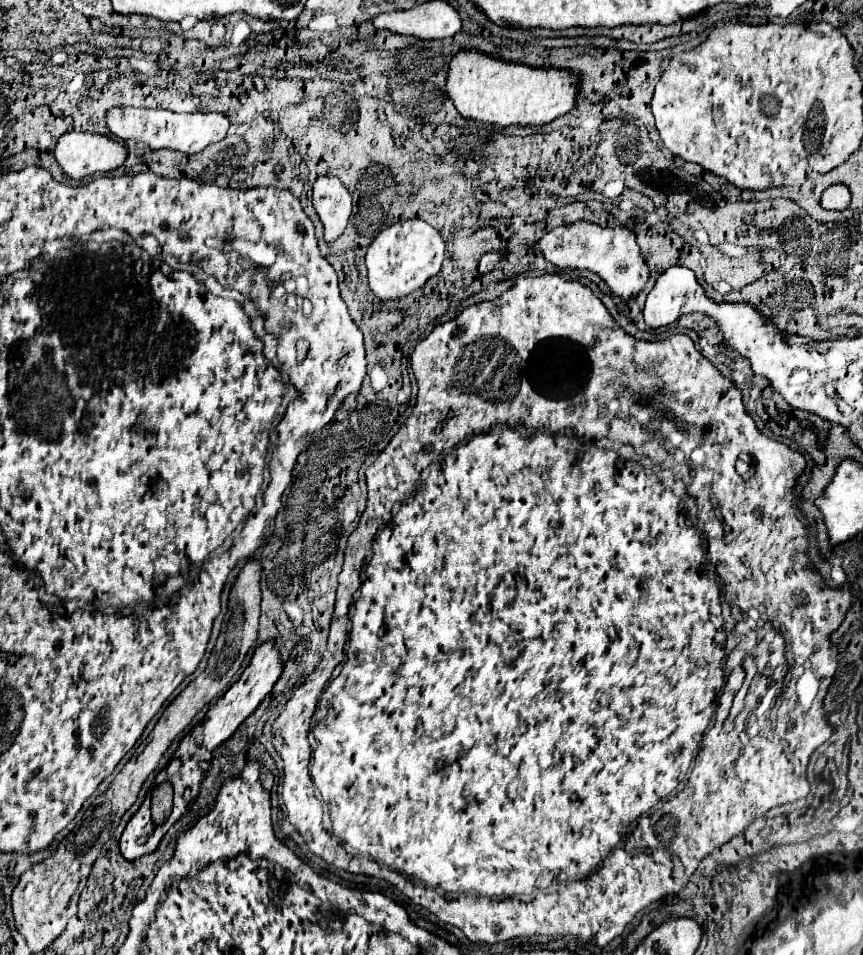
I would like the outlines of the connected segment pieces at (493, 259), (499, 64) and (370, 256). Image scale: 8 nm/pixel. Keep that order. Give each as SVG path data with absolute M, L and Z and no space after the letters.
M498 252L484 254L482 260L480 260L480 266L478 266L478 272L480 272L480 274L488 274L488 272L492 272L500 262L502 262L502 256L500 256Z
M472 50L454 56L448 72L446 94L452 98L456 110L464 118L500 126L530 126L548 124L554 118L566 114L576 102L576 80L578 78L570 70L566 72L556 68L530 68L524 64L496 60Z
M404 220L392 224L373 239L365 256L371 291L382 301L409 295L416 288L420 288L428 278L440 272L444 260L442 248L444 242L440 234L424 220Z

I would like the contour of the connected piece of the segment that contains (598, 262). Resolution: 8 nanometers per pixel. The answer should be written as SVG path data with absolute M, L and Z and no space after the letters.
M586 222L558 226L550 230L534 246L534 252L542 252L546 260L556 264L558 268L596 272L612 288L612 292L618 294L624 302L628 302L632 296L636 296L644 288L650 274L646 260L640 256L636 236L628 228L600 228Z

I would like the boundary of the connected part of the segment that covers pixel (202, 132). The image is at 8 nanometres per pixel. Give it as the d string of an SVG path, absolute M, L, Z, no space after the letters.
M112 108L106 116L108 128L114 138L122 142L144 142L152 150L158 148L170 148L178 150L184 154L198 154L206 146L220 142L228 128L230 128L230 118L222 112L196 112L196 114L178 114L170 110L144 110L144 108Z

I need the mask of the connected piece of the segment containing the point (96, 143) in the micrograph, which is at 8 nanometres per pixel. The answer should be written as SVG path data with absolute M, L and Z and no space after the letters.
M68 132L56 144L56 160L70 178L110 172L124 164L128 148L96 132Z

